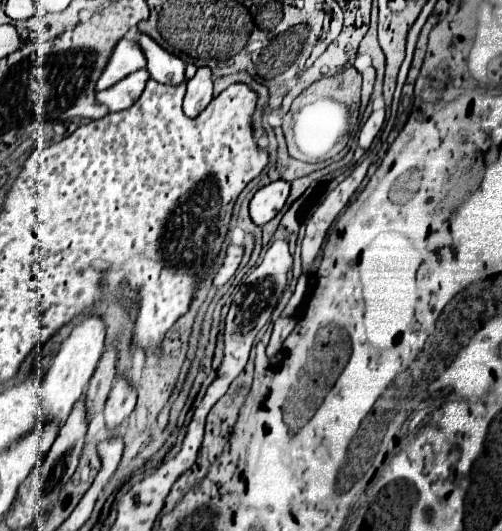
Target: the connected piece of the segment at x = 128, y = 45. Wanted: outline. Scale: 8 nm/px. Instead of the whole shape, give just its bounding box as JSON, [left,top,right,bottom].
[96,39,146,91]

